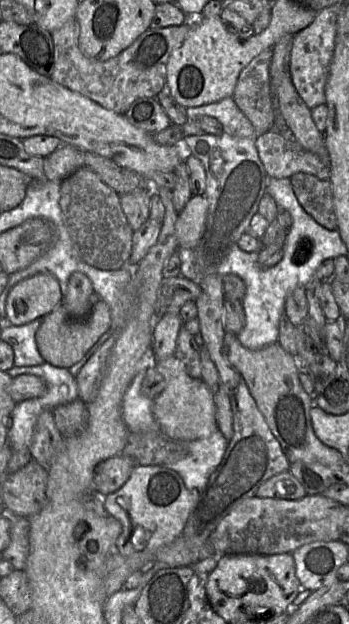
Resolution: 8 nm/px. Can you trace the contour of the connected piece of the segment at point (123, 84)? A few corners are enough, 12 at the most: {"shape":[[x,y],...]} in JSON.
{"shape":[[72,19],[51,32],[54,82],[124,114],[167,87],[191,26],[150,28],[99,61]]}

